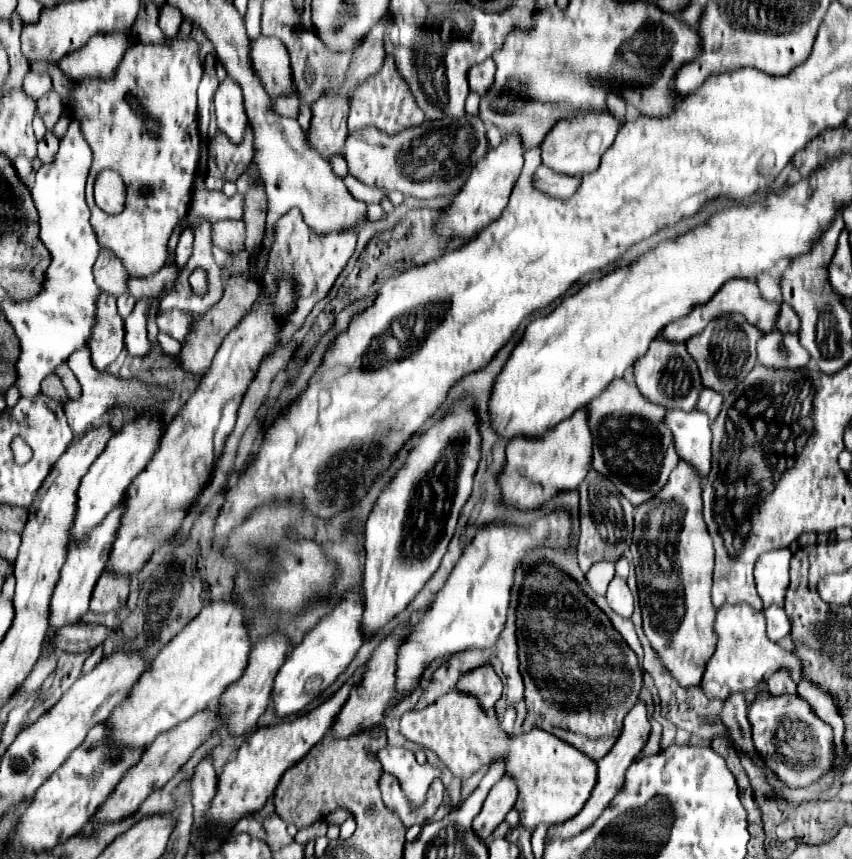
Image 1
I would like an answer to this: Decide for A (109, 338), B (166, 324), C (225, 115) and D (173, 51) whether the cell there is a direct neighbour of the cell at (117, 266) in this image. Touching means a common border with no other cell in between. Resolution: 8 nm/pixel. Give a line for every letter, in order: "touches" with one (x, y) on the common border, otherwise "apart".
A: touches (110, 294)
B: apart
C: apart
D: touches (118, 259)

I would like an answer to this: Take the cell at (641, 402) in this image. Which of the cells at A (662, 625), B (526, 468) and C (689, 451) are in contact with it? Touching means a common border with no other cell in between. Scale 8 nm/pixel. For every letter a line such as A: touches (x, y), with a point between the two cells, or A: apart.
A: touches (663, 485)
B: touches (590, 435)
C: touches (671, 434)

